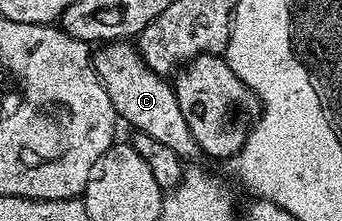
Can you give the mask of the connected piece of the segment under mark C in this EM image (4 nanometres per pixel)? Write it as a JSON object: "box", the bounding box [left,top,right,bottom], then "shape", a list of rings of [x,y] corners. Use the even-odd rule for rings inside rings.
{"box":[93,41,199,158],"shape":[[[111,41],[99,49],[102,50],[93,54],[94,69],[104,91],[108,91],[108,99],[112,99],[112,107],[119,118],[123,122],[127,121],[131,130],[152,135],[152,139],[172,147],[172,151],[176,151],[180,158],[199,156],[196,139],[192,131],[188,131],[188,123],[184,123],[180,103],[176,103],[173,84],[163,74],[152,71],[130,41]]]}

